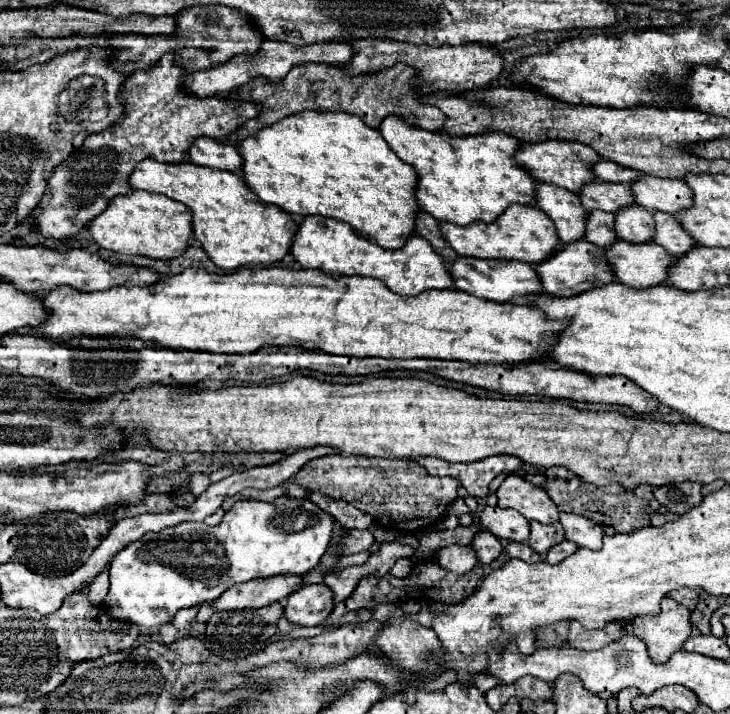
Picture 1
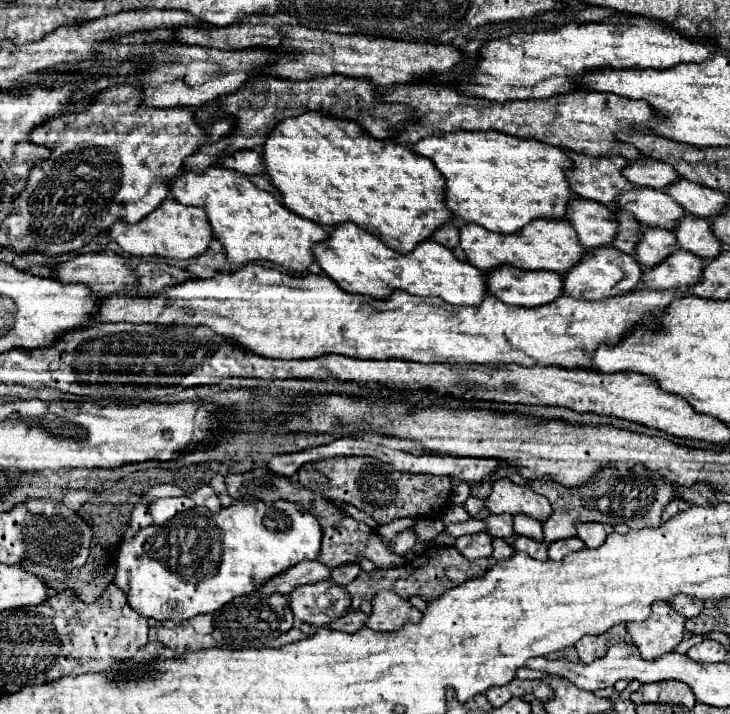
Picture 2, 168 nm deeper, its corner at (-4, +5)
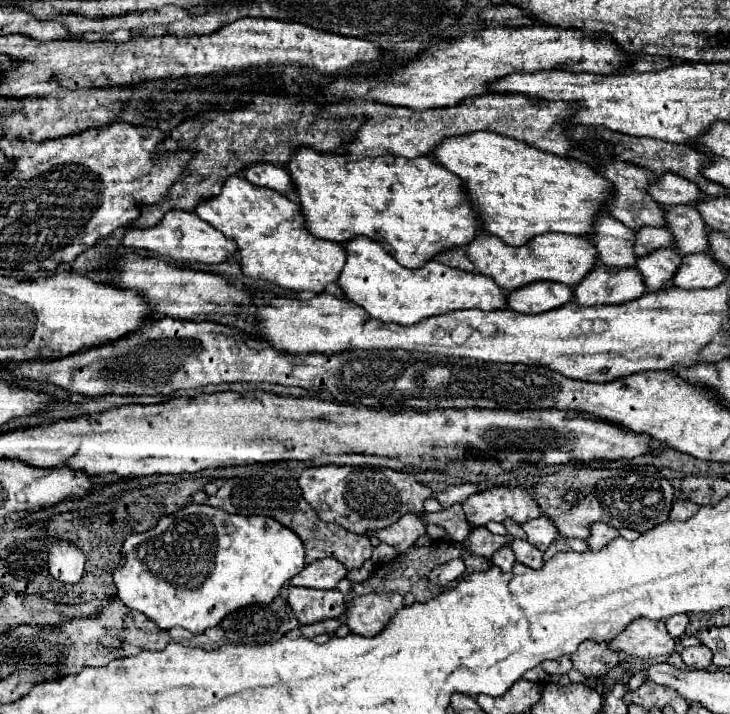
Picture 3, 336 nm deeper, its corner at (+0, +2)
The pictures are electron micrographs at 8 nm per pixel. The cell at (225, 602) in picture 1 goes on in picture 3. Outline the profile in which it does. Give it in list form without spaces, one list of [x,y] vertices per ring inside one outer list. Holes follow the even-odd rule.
[[[321,559],[317,563],[305,565],[305,569],[295,575],[289,585],[311,587],[311,589],[335,589],[339,581],[347,577],[347,569],[337,559]]]

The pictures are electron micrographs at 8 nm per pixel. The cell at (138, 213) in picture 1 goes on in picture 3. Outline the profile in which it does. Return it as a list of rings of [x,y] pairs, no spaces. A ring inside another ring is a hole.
[[[171,209],[163,221],[151,229],[127,229],[123,243],[131,249],[153,251],[175,263],[223,263],[237,251],[237,243],[233,243],[233,239],[227,239],[221,231],[199,219],[195,213],[181,209]]]

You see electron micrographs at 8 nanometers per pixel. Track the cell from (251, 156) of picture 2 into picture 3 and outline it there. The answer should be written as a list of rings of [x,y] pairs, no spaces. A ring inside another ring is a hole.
[[[255,163],[253,167],[247,167],[241,175],[245,179],[249,179],[249,183],[253,183],[253,185],[257,185],[257,187],[269,187],[269,189],[281,193],[281,195],[293,191],[291,175],[285,171],[285,167],[279,167],[279,165]]]

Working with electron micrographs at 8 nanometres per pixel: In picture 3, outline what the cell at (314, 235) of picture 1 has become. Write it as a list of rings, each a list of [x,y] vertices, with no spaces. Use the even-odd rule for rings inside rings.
[[[353,239],[353,243],[347,243],[347,263],[337,283],[345,297],[363,307],[371,317],[403,325],[413,325],[455,309],[477,307],[483,311],[499,311],[507,307],[505,291],[491,277],[457,271],[437,261],[427,261],[419,269],[407,269],[401,267],[383,245],[373,243],[373,239]]]

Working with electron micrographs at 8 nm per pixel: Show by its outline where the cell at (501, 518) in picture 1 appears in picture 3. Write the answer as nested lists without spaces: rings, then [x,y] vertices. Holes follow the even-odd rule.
[[[541,515],[541,517],[525,523],[523,529],[527,533],[527,541],[531,545],[535,545],[539,551],[545,551],[559,537],[555,523],[547,515]]]

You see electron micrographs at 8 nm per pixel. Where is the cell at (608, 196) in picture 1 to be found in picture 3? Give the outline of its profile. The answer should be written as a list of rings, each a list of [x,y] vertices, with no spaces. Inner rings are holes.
[[[667,207],[667,227],[677,239],[677,251],[681,255],[707,253],[707,223],[695,207]]]

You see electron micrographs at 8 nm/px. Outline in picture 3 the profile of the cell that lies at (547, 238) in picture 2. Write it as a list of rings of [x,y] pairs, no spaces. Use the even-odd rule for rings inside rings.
[[[481,233],[471,241],[471,245],[465,247],[465,251],[473,259],[475,269],[491,277],[505,291],[515,291],[535,281],[557,281],[569,287],[577,287],[599,259],[597,249],[587,237],[575,237],[565,233],[545,233],[531,239],[523,247],[511,247],[495,235]]]

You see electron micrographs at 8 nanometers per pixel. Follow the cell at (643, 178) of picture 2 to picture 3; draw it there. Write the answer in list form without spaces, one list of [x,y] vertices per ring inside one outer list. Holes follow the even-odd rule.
[[[673,173],[663,175],[657,183],[649,185],[649,193],[657,203],[661,203],[665,207],[693,205],[693,203],[699,203],[701,199],[705,199],[695,183],[689,183],[687,179],[681,179],[679,175],[673,175]]]

